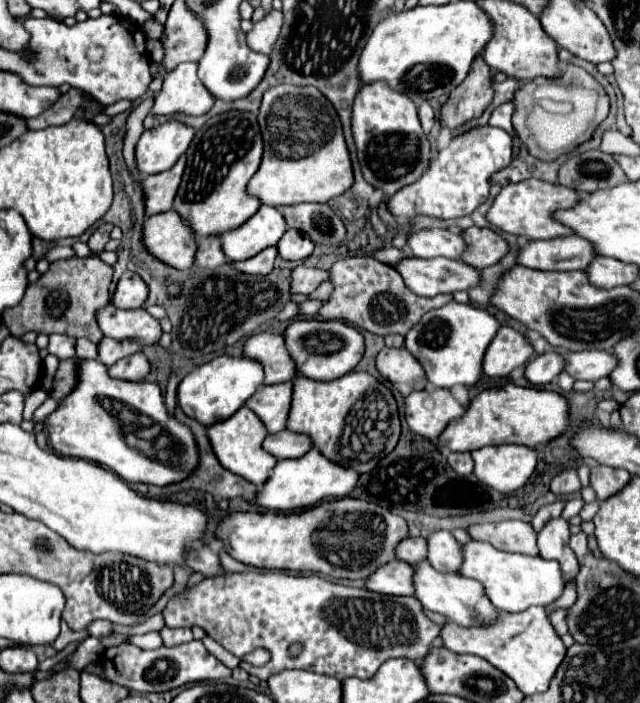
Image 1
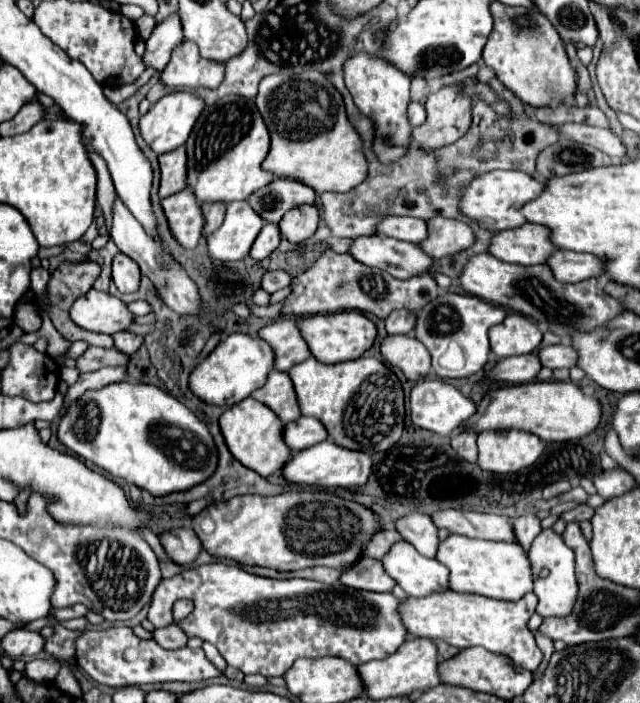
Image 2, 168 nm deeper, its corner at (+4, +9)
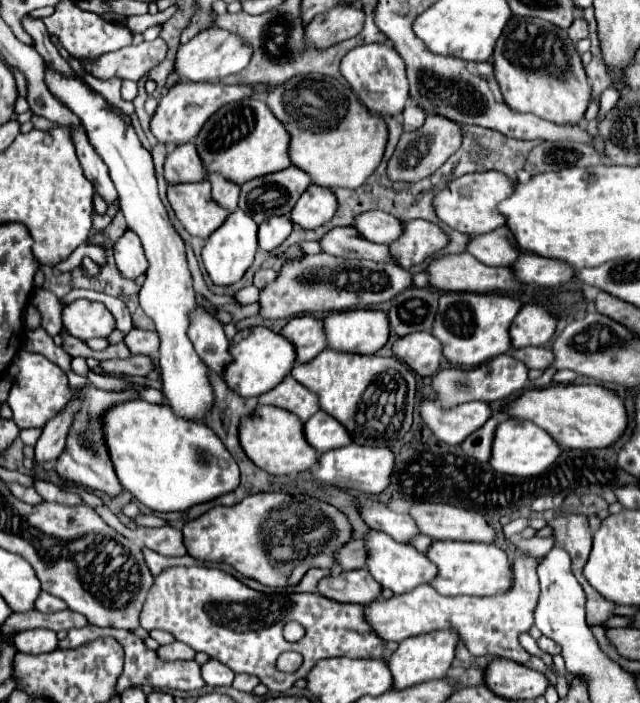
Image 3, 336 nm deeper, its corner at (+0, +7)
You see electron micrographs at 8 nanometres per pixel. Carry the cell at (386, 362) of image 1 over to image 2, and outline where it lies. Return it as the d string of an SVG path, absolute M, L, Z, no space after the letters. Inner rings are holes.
M387 336L381 342L381 356L389 368L397 368L407 380L423 380L431 372L427 348L411 336Z

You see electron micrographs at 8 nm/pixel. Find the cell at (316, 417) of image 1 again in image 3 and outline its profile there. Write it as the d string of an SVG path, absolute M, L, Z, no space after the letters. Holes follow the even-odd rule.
M325 348L317 358L307 364L295 364L291 376L307 386L311 392L319 394L321 410L337 418L353 436L353 442L365 446L393 446L403 434L411 428L413 408L415 408L415 376L413 372L395 356L359 356L349 352L337 352L333 348Z

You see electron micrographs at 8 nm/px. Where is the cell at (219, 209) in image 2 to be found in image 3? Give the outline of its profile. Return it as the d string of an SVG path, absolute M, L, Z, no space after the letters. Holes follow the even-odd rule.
M209 174L207 180L213 184L215 202L233 212L237 208L237 200L239 200L239 186L233 186L233 182L225 182L225 178L221 178L221 174Z

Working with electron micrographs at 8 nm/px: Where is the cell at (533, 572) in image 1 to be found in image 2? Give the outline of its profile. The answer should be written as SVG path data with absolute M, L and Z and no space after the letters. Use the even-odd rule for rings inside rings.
M449 536L439 544L437 560L451 572L449 588L455 592L471 592L497 600L521 600L533 590L533 568L527 550L517 542L493 542L469 536Z

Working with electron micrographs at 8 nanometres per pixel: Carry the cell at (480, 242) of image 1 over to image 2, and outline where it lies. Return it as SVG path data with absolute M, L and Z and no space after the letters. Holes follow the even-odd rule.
M435 216L429 220L429 238L421 242L421 248L433 258L453 256L455 252L463 252L475 244L475 234L471 226L461 220L449 220L443 216Z

